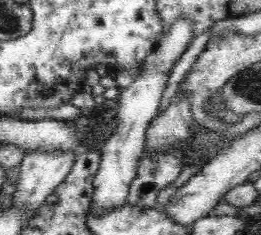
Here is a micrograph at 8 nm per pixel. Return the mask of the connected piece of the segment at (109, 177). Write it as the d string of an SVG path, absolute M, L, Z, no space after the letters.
M180 18L174 22L169 32L159 38L157 46L143 61L141 74L125 89L121 90L118 99L118 126L113 129L110 139L100 147L101 161L93 180L91 209L88 215L104 215L127 205L127 197L132 181L137 175L137 163L142 159L146 147L146 134L150 119L154 119L162 93L168 83L168 75L180 55L192 41L192 22L190 18Z

